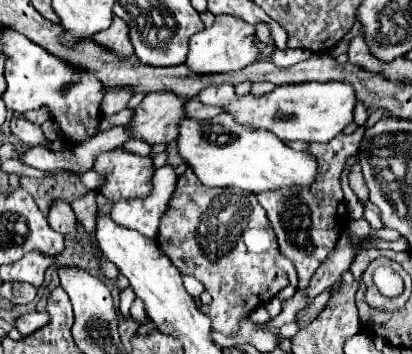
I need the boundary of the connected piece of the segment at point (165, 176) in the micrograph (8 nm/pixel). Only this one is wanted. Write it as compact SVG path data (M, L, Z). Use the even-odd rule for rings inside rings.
M162 166L154 172L154 190L146 198L120 199L112 204L110 216L117 224L138 230L148 238L158 236L160 218L168 212L170 198L176 188L172 166Z

